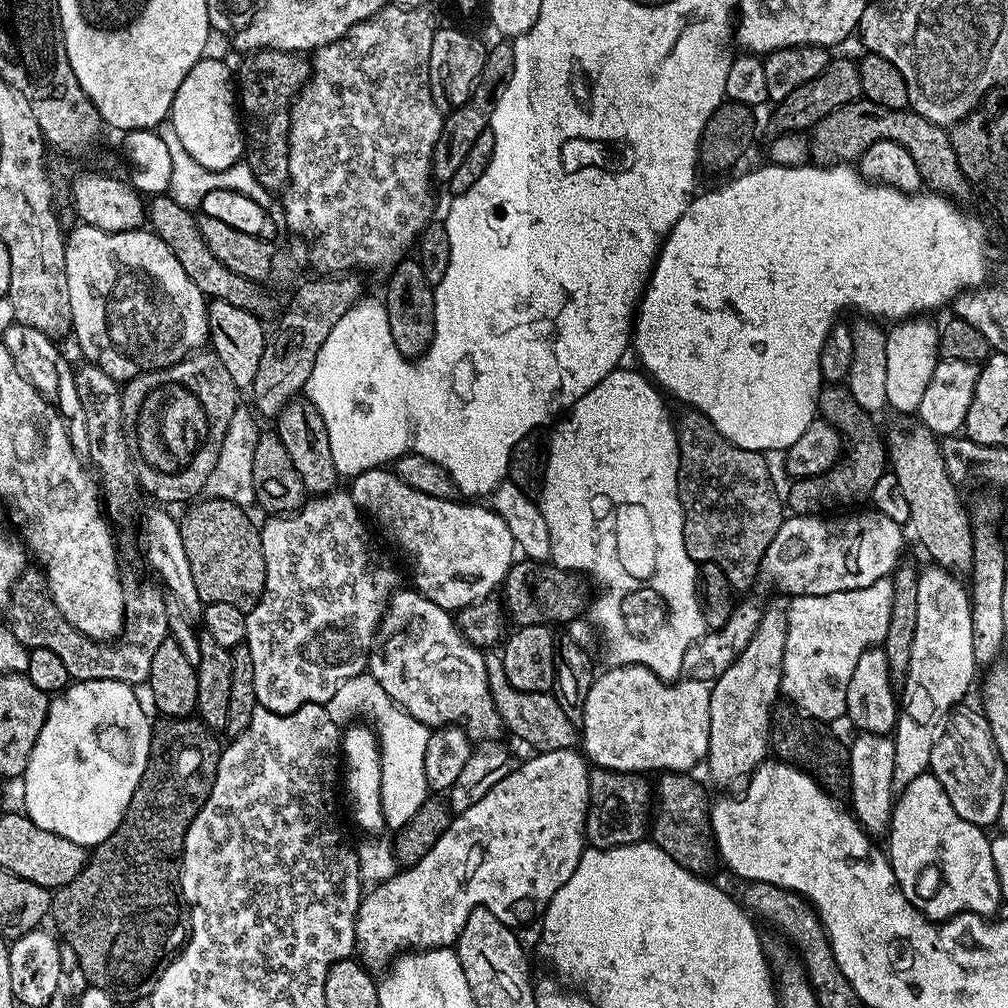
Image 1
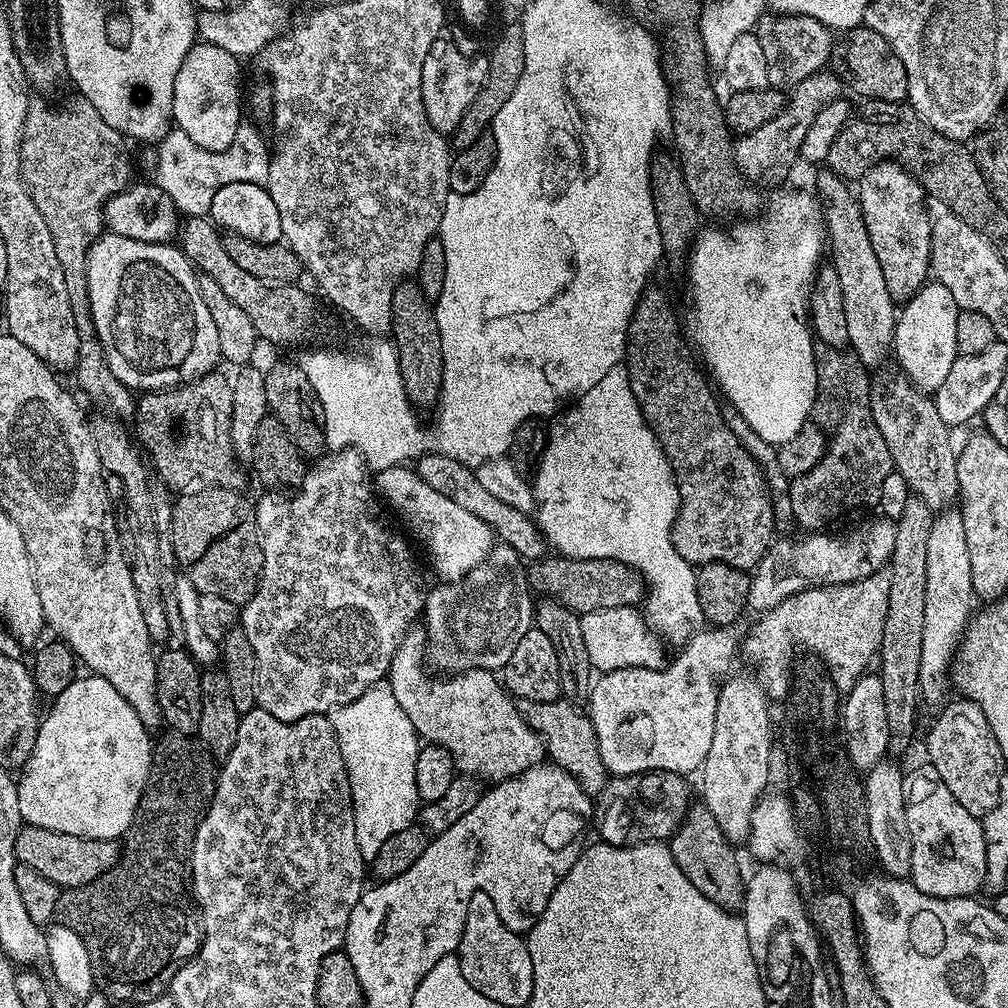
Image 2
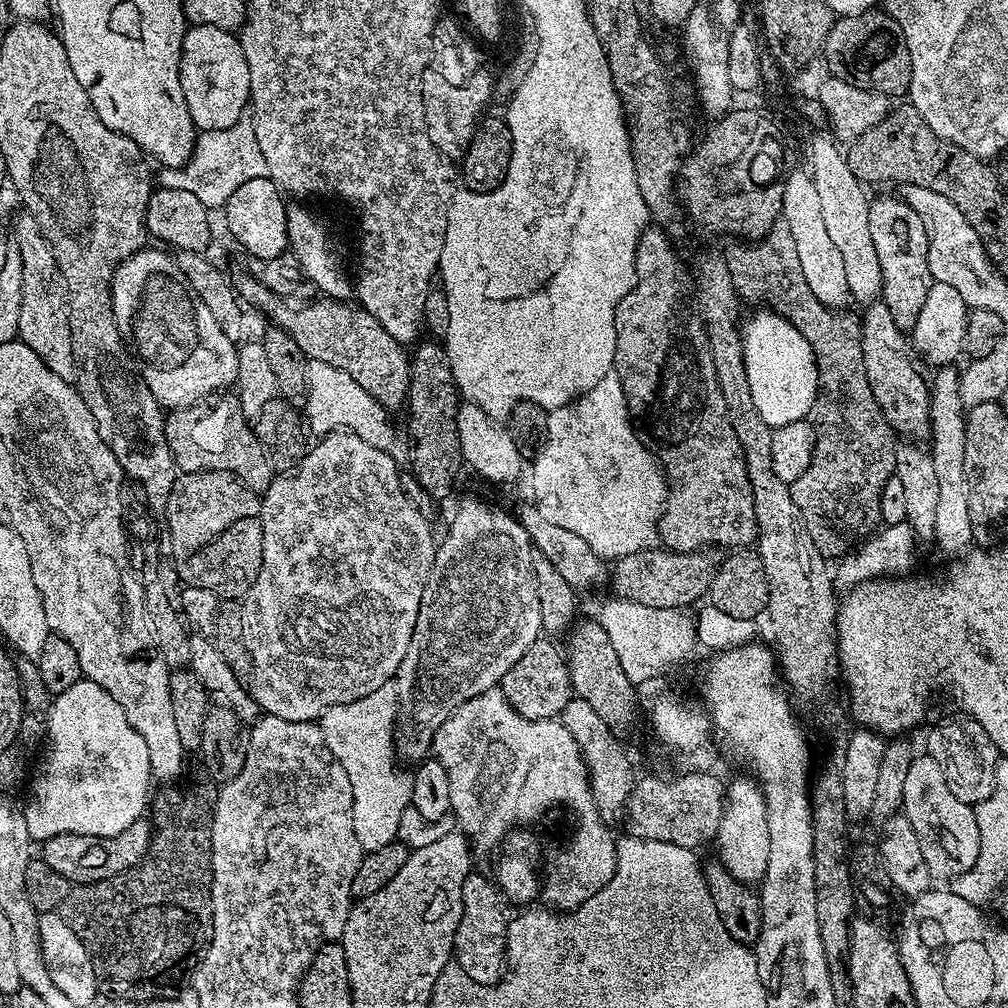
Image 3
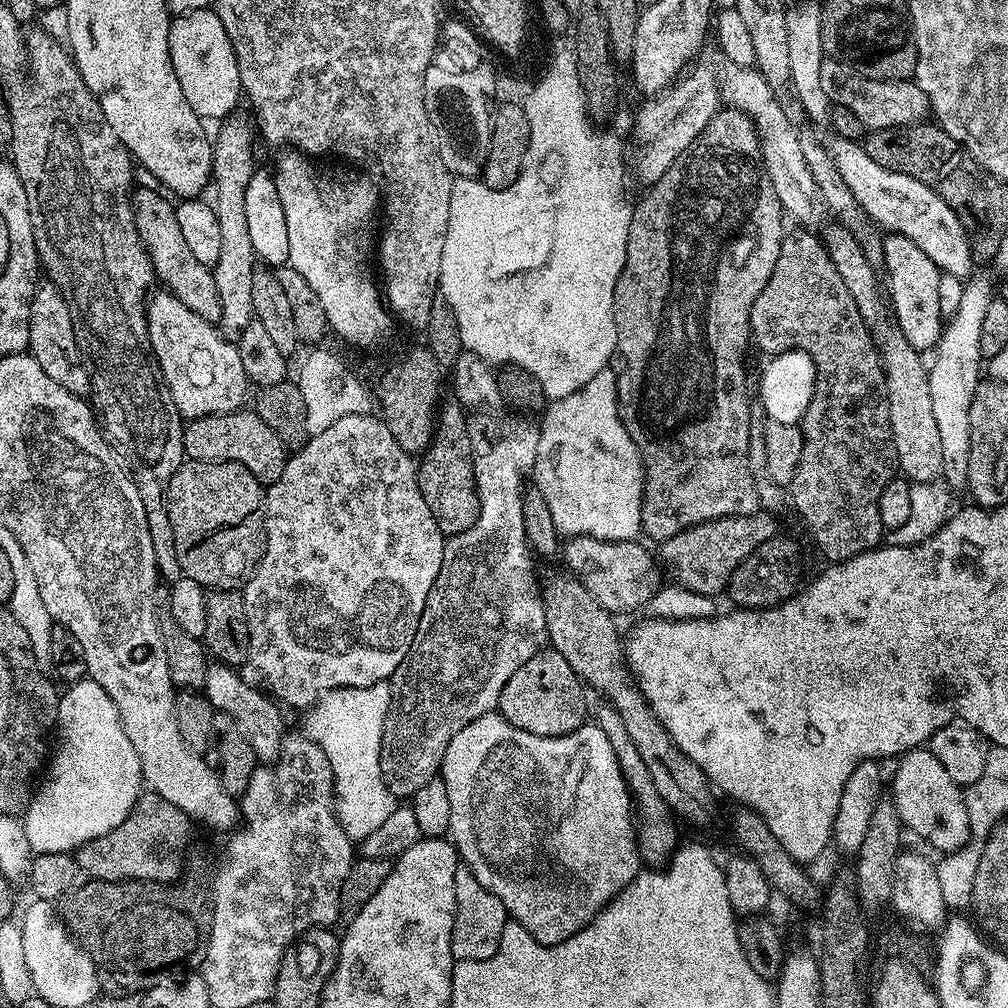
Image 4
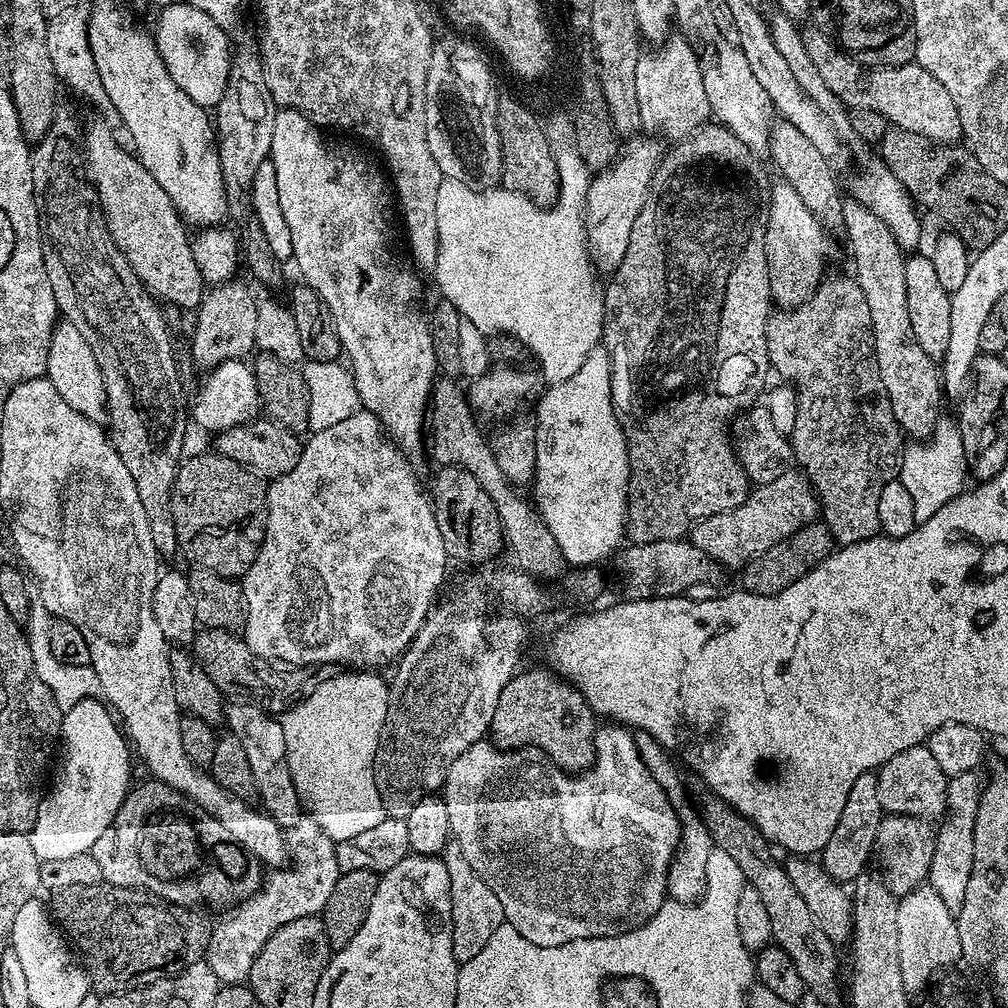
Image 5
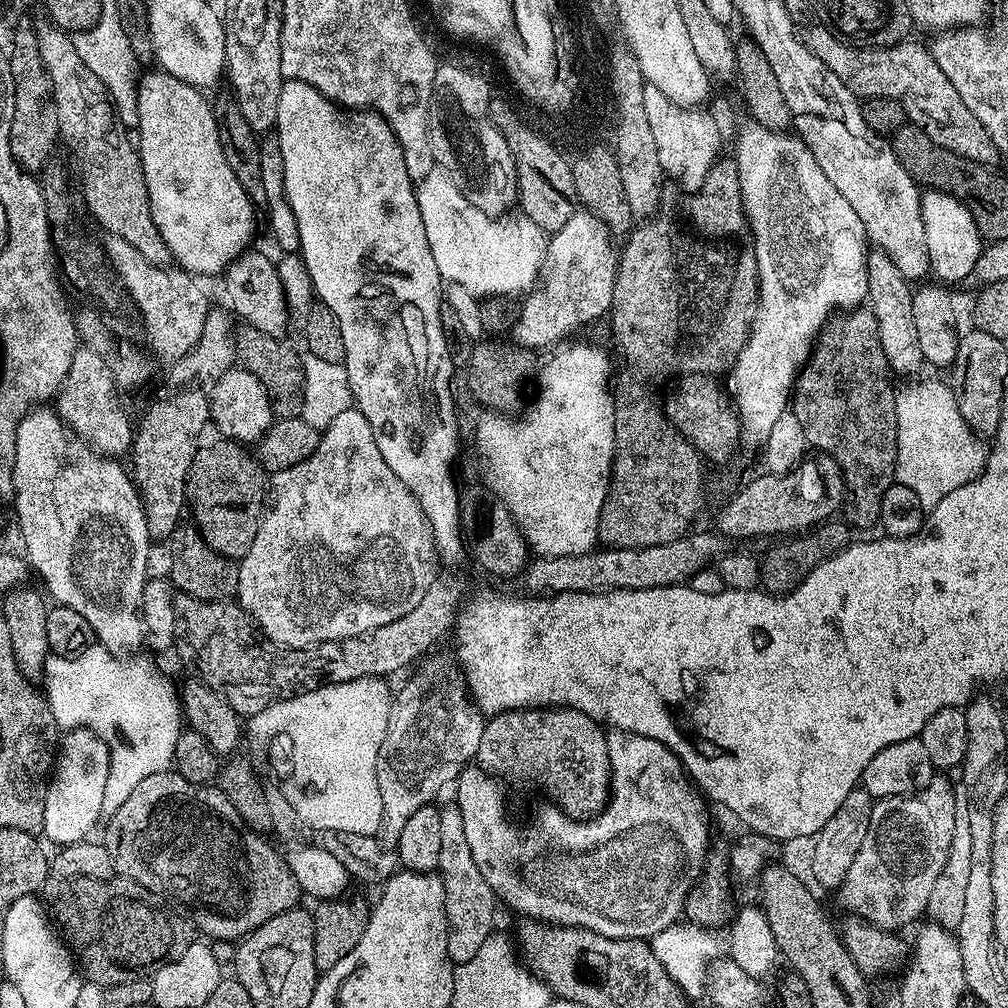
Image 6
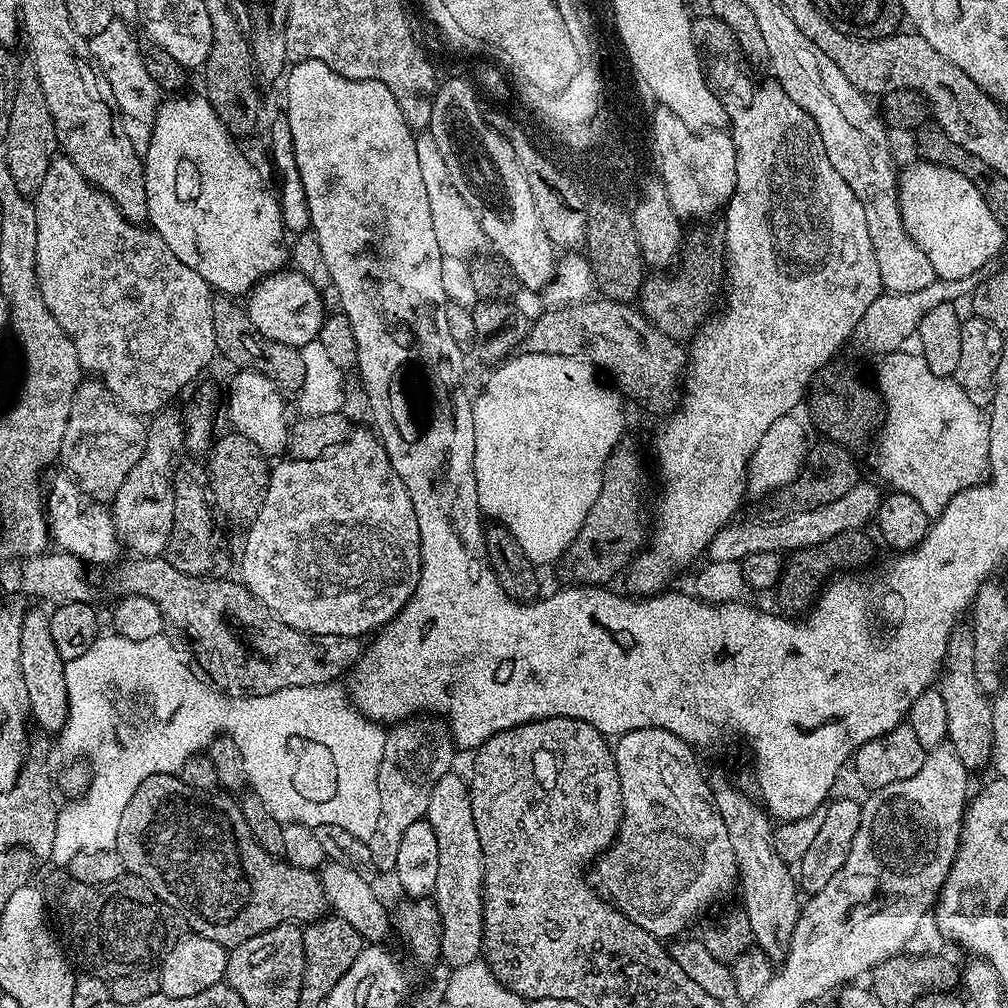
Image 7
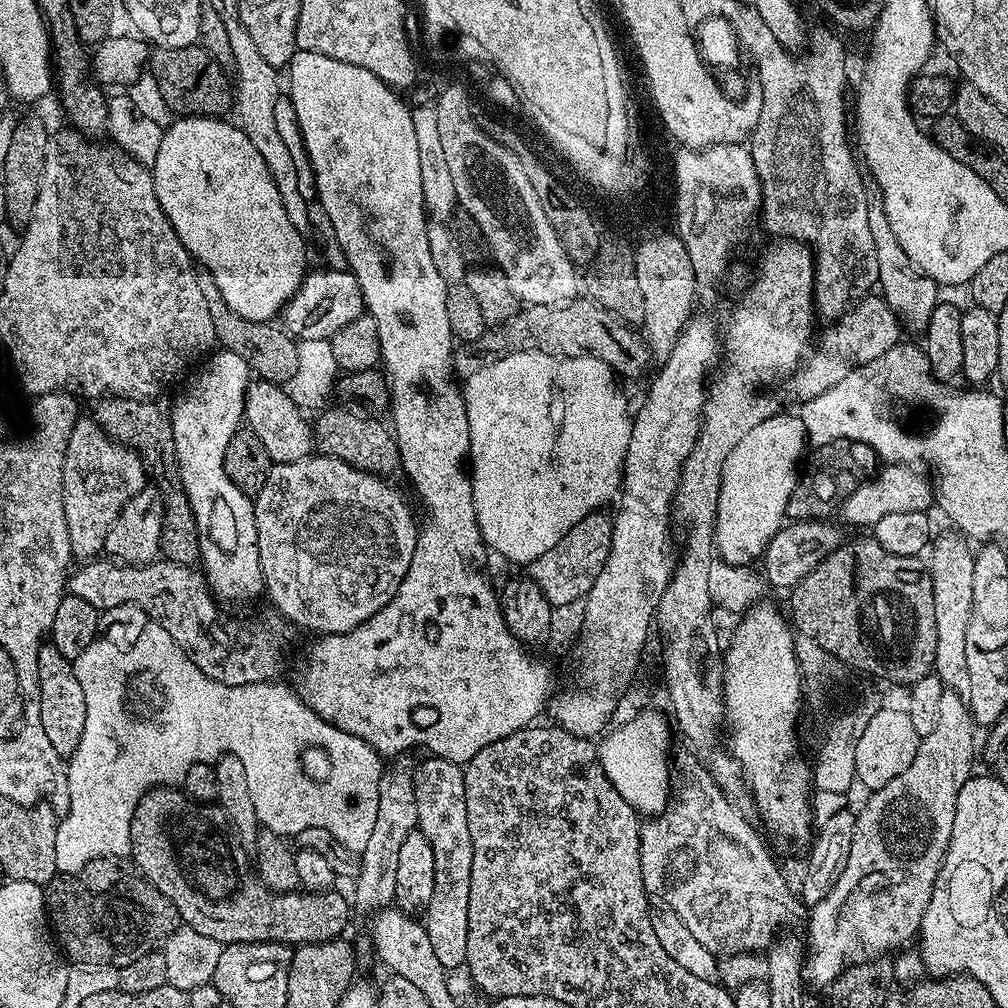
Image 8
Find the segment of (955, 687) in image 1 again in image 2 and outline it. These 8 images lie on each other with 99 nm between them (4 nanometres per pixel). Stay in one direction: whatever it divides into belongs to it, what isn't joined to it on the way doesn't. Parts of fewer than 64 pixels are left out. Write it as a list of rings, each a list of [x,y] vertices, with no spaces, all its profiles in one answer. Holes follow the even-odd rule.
[[[948,510],[933,519],[930,542],[926,542],[926,614],[922,622],[918,666],[918,688],[923,703],[940,706],[949,695],[950,669],[964,636],[964,629],[968,627],[968,621],[973,615],[972,604],[974,597],[966,530],[962,527],[959,511]]]

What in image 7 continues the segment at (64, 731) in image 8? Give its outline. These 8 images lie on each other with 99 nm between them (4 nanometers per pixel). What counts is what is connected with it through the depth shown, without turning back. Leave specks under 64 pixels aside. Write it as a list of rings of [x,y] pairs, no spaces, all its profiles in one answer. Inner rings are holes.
[[[28,608],[22,618],[22,646],[18,646],[20,655],[20,669],[22,670],[22,682],[26,682],[26,694],[28,695],[28,710],[31,719],[36,720],[40,728],[48,732],[59,734],[64,731],[64,724],[68,721],[68,695],[66,694],[66,674],[64,673],[65,660],[58,654],[54,646],[54,638],[50,635],[50,615],[40,608]]]

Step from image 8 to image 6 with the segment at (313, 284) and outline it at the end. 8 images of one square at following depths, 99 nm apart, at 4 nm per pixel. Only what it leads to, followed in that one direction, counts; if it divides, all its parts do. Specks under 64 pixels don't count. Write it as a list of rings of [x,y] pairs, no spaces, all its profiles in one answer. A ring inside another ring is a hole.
[[[245,250],[237,256],[222,273],[224,292],[228,295],[227,307],[237,317],[240,316],[247,327],[262,330],[262,334],[283,337],[284,331],[290,328],[288,303],[284,297],[284,287],[276,269],[273,257],[263,256],[260,252]]]

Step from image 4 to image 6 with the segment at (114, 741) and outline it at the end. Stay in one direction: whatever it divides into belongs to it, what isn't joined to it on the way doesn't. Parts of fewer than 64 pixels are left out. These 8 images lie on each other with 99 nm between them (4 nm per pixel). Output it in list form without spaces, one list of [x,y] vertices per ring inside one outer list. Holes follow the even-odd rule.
[[[74,728],[63,733],[54,761],[54,771],[48,781],[46,806],[42,832],[45,832],[56,846],[73,844],[85,839],[88,832],[102,820],[102,796],[106,794],[106,778],[110,778],[110,754],[101,736],[95,736],[91,728]]]

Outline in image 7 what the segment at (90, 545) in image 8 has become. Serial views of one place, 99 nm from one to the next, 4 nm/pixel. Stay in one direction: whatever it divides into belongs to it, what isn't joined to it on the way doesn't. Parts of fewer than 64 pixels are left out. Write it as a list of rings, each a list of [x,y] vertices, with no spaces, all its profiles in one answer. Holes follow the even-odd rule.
[[[98,378],[81,379],[70,406],[59,459],[64,460],[67,475],[85,494],[100,502],[111,501],[122,482],[126,482],[126,474],[130,474],[138,458],[142,458],[147,441],[148,430],[141,417],[123,408]]]

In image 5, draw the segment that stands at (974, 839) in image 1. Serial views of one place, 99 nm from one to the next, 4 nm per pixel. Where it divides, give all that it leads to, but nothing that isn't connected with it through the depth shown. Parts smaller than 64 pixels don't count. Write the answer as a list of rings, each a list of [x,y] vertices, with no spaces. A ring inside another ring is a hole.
[[[927,746],[902,750],[902,754],[894,754],[894,758],[890,758],[890,762],[886,762],[876,772],[878,802],[882,802],[888,814],[943,817],[948,812],[948,778]]]

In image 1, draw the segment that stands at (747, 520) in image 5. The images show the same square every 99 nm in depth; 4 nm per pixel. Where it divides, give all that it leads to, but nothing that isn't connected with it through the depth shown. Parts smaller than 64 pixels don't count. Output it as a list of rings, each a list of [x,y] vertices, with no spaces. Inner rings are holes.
[[[527,558],[515,561],[502,585],[502,602],[509,619],[513,619],[517,627],[540,624],[552,626],[554,622],[576,619],[585,609],[586,596],[584,600],[584,594],[578,589],[575,580],[571,573],[553,564]]]

